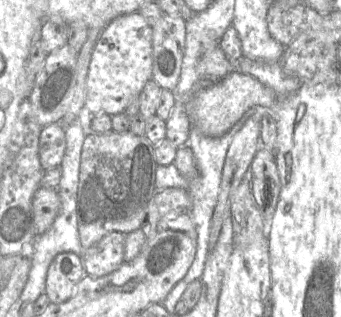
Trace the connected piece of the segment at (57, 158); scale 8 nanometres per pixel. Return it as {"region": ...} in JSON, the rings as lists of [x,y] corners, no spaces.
{"region":[[[52,123],[42,128],[39,138],[39,158],[44,170],[60,167],[66,149],[65,127]]]}

